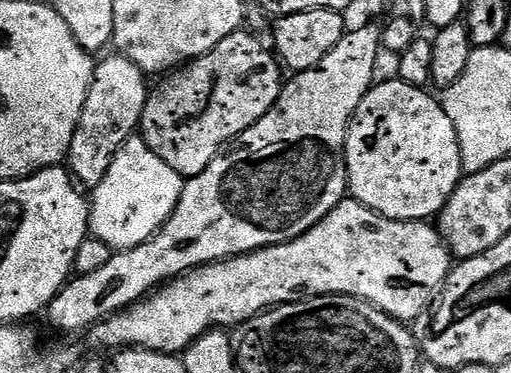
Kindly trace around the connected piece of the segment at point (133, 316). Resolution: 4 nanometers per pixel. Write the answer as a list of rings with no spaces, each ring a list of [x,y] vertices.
[[[345,197],[337,207],[330,209],[330,213],[326,213],[326,217],[322,217],[322,221],[318,221],[306,233],[289,243],[261,247],[246,255],[235,255],[233,259],[221,259],[218,263],[196,267],[193,271],[163,284],[155,293],[132,304],[127,311],[119,311],[116,315],[109,315],[107,319],[95,323],[87,332],[86,338],[96,347],[139,349],[176,355],[187,351],[193,341],[208,331],[235,329],[241,323],[249,323],[254,316],[273,307],[294,303],[313,295],[349,295],[355,299],[365,299],[392,319],[414,321],[422,312],[429,310],[430,304],[443,287],[449,270],[448,248],[444,246],[439,232],[431,222],[386,219],[358,200]]]

